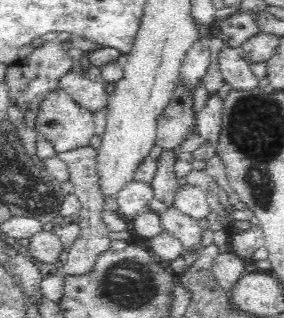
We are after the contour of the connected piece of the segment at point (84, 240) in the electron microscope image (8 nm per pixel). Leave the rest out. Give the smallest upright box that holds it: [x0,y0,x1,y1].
[55,145,112,276]

